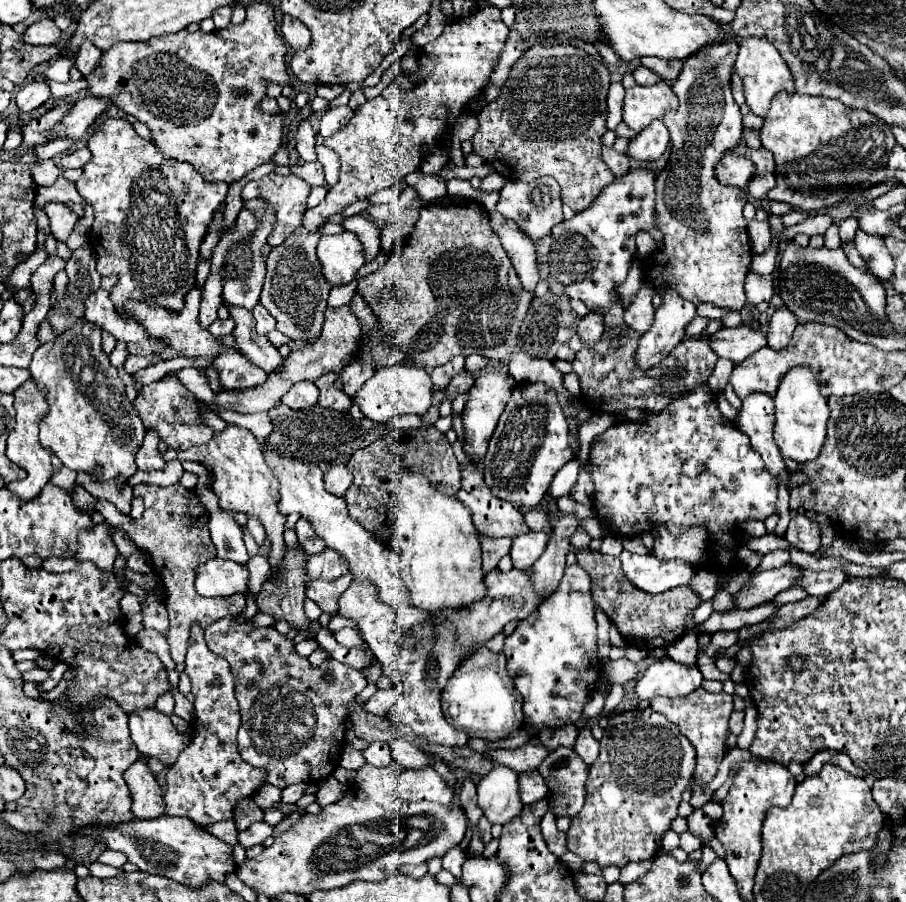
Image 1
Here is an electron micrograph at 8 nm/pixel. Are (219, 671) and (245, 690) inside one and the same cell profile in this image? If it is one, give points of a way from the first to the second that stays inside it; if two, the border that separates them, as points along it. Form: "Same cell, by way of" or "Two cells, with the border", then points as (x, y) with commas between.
Two cells, with the border (204, 635), (208, 648), (214, 654), (225, 658), (230, 665), (232, 676), (234, 676), (235, 680), (235, 697), (241, 714), (241, 726), (239, 729)

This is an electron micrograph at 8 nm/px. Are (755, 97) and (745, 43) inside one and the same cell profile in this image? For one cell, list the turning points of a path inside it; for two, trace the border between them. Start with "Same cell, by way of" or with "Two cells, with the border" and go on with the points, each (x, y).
Same cell, by way of (760, 86), (753, 49)

